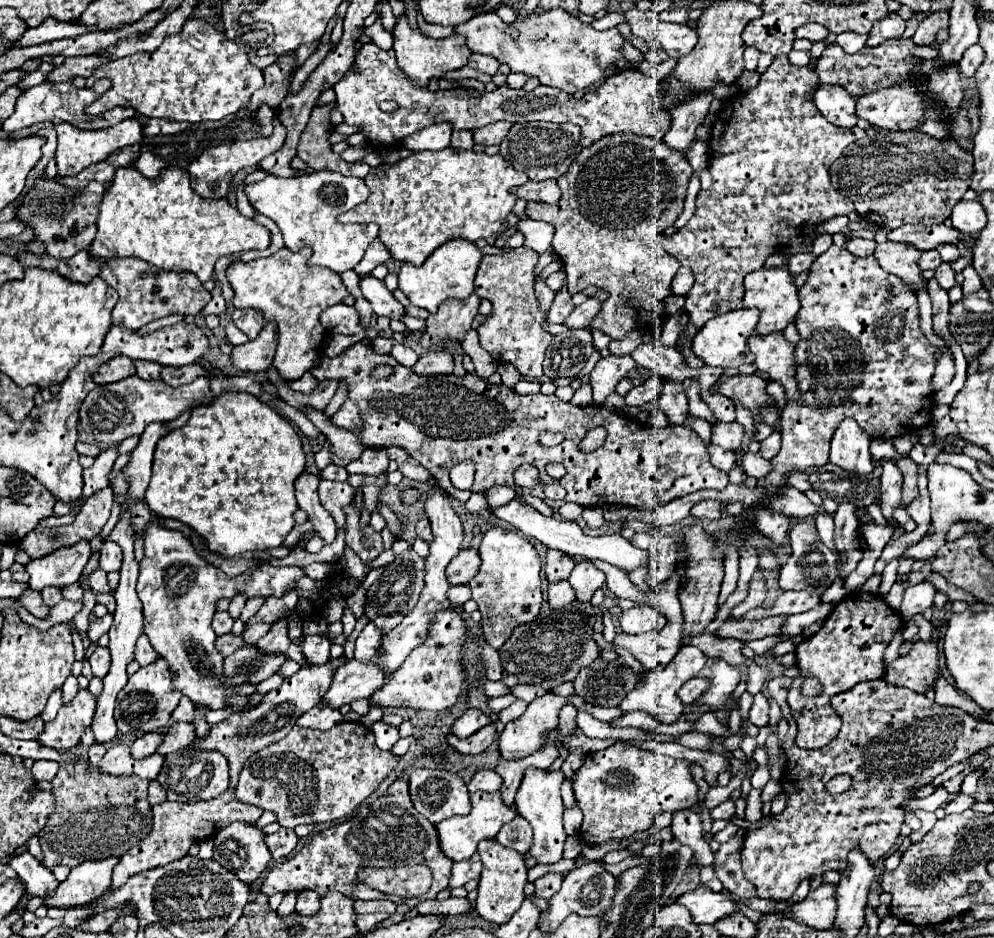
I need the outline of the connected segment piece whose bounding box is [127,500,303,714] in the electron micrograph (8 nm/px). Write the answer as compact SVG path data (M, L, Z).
M135 500L127 506L127 510L135 538L139 538L141 532L145 534L145 556L139 564L137 580L137 594L143 604L145 634L157 654L169 662L173 672L173 690L187 696L193 706L205 706L209 710L231 708L233 714L249 710L251 698L243 696L237 690L237 684L229 682L229 688L223 688L223 656L215 648L217 634L211 628L215 604L219 598L233 598L237 592L245 596L283 596L287 588L303 576L303 570L295 566L275 568L261 564L259 568L237 578L227 578L217 568L209 566L179 530L165 528L161 518L155 518L153 522L145 500Z

